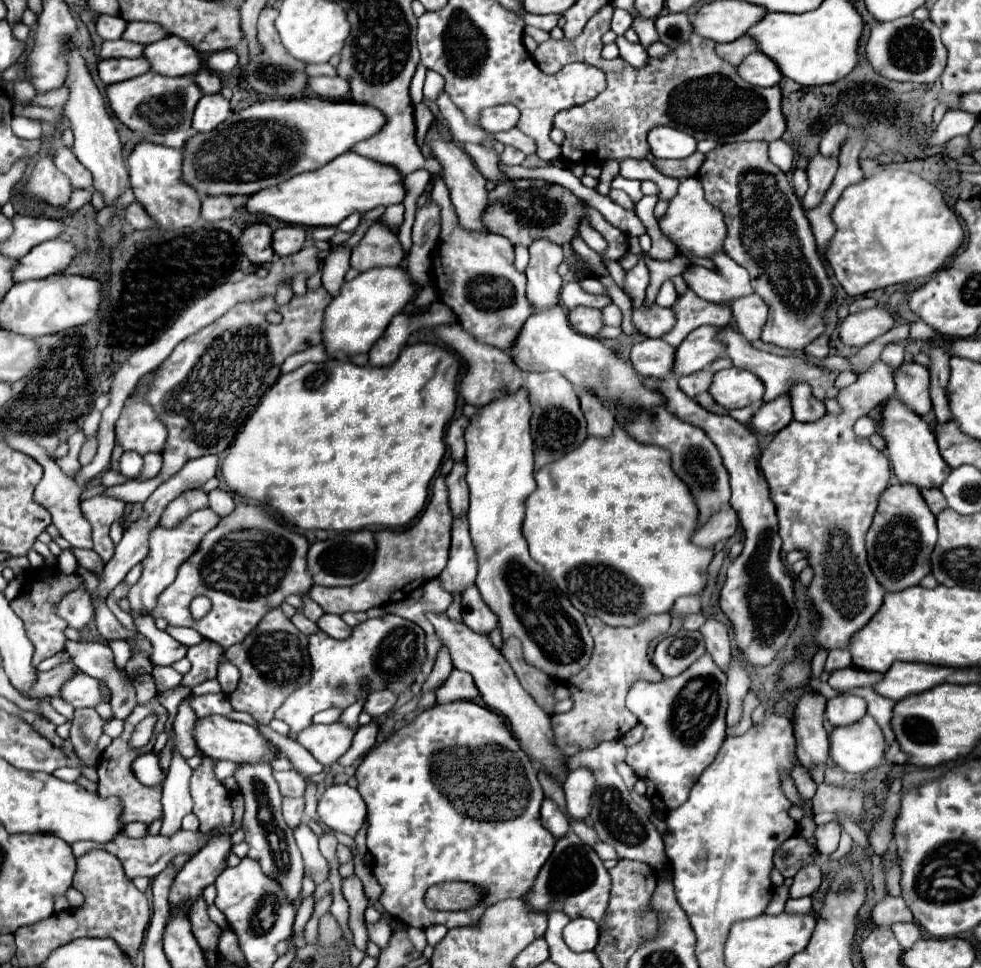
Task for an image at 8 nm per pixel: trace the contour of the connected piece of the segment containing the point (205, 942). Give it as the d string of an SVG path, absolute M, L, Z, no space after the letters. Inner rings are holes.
M199 898L189 908L189 920L193 924L193 934L197 936L197 942L203 950L215 950L217 948L217 936L221 934L219 926L209 918L207 904L203 898Z

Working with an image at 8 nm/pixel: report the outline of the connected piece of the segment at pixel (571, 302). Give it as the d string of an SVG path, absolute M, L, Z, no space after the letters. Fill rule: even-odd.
M567 282L561 288L561 302L565 304L565 308L575 308L575 306L589 306L589 308L605 308L611 300L605 296L595 296L595 294L587 294L583 292L583 288L577 282Z

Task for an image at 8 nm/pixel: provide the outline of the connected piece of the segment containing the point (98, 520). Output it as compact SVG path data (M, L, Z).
M103 495L93 496L81 502L83 516L93 526L95 552L103 558L103 562L107 562L113 556L115 542L109 538L109 528L123 515L125 504L122 500Z

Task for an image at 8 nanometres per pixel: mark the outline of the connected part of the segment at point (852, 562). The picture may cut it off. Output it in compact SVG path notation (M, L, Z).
M879 360L871 370L863 372L851 386L839 392L837 396L837 402L841 406L839 414L827 412L823 420L815 424L801 424L793 420L785 430L781 430L769 442L769 446L761 452L761 460L759 460L759 466L769 484L771 500L775 504L775 512L779 518L779 536L783 540L781 550L807 552L809 566L813 568L809 600L811 600L811 608L819 618L815 642L823 650L847 648L845 644L849 644L849 638L859 628L863 628L883 604L885 588L877 584L877 578L869 568L867 552L865 552L865 534L877 510L877 500L883 494L883 490L889 486L891 470L889 470L889 460L883 456L883 452L875 450L867 438L855 436L853 424L857 418L867 416L877 404L881 404L885 398L889 398L895 392L893 370L895 368Z

